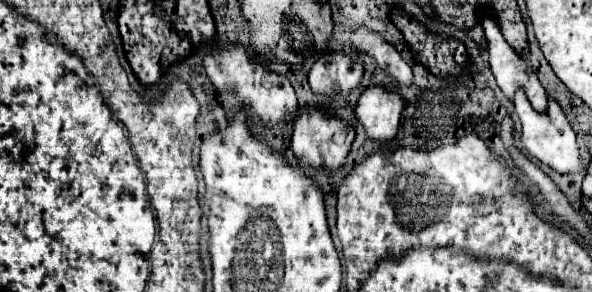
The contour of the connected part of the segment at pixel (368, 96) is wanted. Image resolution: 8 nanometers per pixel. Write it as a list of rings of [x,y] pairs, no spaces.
[[[370,87],[362,93],[356,105],[356,121],[366,131],[366,137],[378,143],[390,143],[398,133],[404,101],[382,87]]]

